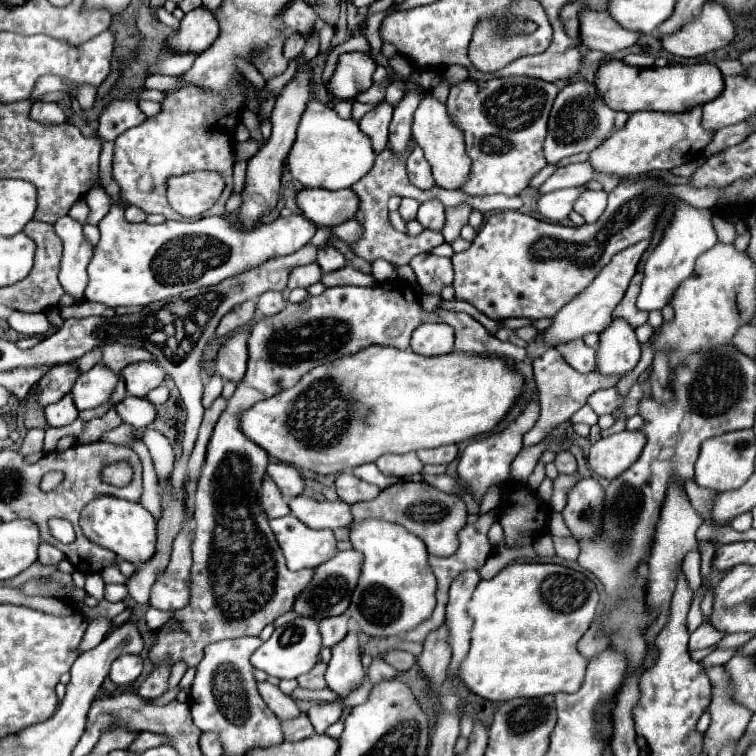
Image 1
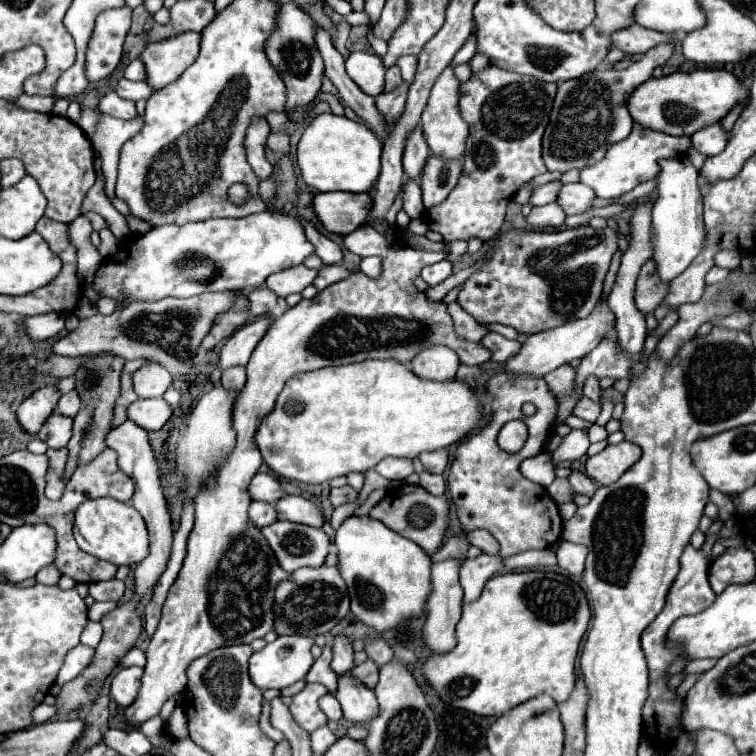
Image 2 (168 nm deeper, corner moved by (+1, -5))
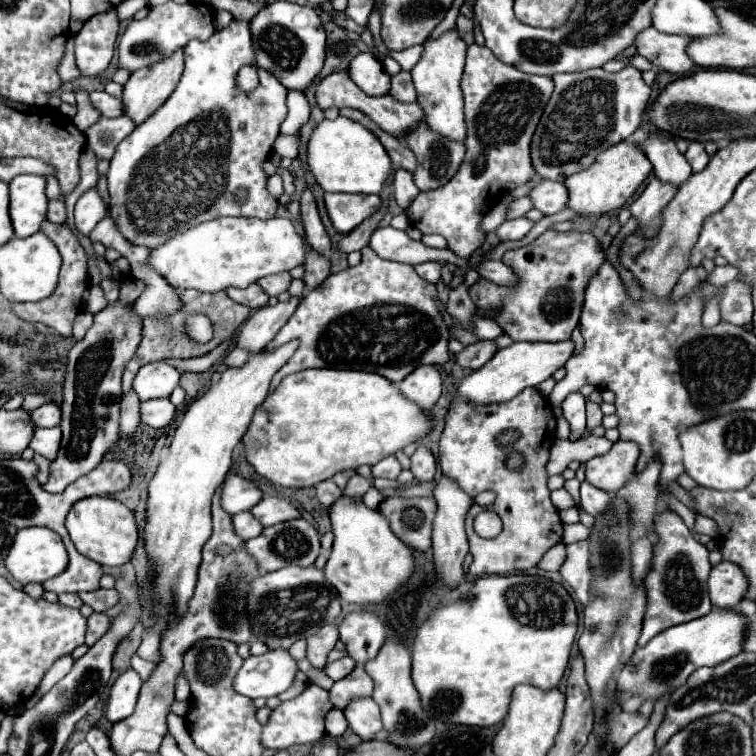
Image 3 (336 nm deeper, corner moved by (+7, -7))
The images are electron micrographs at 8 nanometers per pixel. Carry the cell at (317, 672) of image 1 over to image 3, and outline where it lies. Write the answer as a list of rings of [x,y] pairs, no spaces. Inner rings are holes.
[[[333,623],[329,627],[323,627],[317,635],[309,637],[307,639],[307,659],[309,659],[309,663],[317,669],[323,669],[323,665],[327,663],[327,655],[335,647],[337,639],[339,639],[339,631]]]

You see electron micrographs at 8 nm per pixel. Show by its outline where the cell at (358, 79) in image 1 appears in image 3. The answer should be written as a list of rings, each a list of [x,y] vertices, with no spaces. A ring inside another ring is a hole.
[[[359,53],[349,65],[349,77],[353,83],[369,95],[387,95],[391,77],[383,63],[371,53]]]

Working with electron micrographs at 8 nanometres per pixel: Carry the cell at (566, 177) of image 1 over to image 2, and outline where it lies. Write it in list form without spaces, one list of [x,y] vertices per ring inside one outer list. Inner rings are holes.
[[[559,181],[545,183],[545,185],[537,187],[537,189],[533,189],[529,203],[531,203],[533,207],[535,207],[535,205],[547,205],[547,203],[553,203],[555,197],[557,197],[557,193],[559,193],[559,189],[561,189],[561,183],[559,183]]]

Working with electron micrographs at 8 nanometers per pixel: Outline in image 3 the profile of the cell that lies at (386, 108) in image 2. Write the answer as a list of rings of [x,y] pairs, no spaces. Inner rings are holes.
[[[399,71],[395,77],[391,77],[391,89],[389,95],[399,103],[413,103],[415,101],[415,87],[409,71]]]

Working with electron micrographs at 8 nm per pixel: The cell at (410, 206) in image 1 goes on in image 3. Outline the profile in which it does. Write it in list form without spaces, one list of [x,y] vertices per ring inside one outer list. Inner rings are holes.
[[[397,169],[393,175],[393,197],[397,205],[405,211],[411,205],[411,201],[417,197],[417,193],[419,189],[413,183],[413,175],[405,169]]]

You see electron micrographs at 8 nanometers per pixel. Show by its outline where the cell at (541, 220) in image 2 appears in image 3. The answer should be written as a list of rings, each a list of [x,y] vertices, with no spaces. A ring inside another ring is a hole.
[[[517,217],[517,219],[511,219],[511,221],[505,221],[499,229],[497,229],[497,235],[499,235],[499,241],[517,241],[517,239],[523,239],[531,229],[533,229],[533,221],[529,221],[527,217]]]

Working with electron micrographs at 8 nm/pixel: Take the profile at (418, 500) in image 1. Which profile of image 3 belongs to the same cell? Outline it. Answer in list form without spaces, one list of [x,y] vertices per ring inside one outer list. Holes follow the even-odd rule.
[[[387,497],[379,503],[379,513],[391,523],[391,531],[415,551],[431,549],[431,523],[437,513],[437,503],[431,497]]]

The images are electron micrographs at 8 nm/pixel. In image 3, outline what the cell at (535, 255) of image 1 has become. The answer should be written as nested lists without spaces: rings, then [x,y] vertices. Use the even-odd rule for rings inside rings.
[[[545,231],[533,243],[505,251],[501,261],[505,261],[505,265],[517,275],[515,285],[503,287],[479,279],[469,289],[471,301],[477,309],[493,311],[493,319],[513,341],[569,339],[573,329],[579,325],[587,283],[605,261],[603,247],[589,243],[589,233]]]

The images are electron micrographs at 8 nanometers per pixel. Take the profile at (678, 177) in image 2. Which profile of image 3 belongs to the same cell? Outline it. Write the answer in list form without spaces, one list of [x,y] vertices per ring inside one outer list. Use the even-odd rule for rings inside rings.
[[[653,133],[641,143],[641,149],[645,151],[647,159],[651,161],[653,173],[659,181],[679,187],[683,181],[687,181],[691,177],[691,173],[693,173],[691,165],[677,151],[671,137],[665,137],[663,133]]]

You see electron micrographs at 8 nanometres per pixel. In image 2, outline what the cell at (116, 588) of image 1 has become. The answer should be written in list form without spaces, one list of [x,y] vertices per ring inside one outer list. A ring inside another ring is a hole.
[[[107,601],[107,603],[93,603],[93,605],[89,607],[89,619],[91,619],[91,621],[101,621],[103,613],[109,613],[109,611],[115,609],[115,607],[117,607],[117,603],[113,603],[113,601]]]

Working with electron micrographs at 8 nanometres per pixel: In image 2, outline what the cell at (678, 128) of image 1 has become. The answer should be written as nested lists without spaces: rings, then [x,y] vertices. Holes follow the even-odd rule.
[[[635,125],[631,135],[615,145],[611,145],[611,149],[607,149],[605,157],[591,165],[585,167],[579,175],[581,183],[589,185],[597,197],[601,199],[615,199],[631,189],[635,189],[639,183],[655,179],[659,173],[659,159],[663,157],[683,157],[685,151],[691,147],[691,139],[689,137],[673,137],[667,133],[659,133],[659,131],[651,131],[645,127]]]

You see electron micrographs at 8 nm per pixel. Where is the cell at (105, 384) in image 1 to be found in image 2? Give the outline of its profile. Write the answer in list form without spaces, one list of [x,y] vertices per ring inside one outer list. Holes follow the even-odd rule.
[[[69,391],[67,395],[63,395],[63,397],[59,399],[55,411],[57,411],[59,415],[65,415],[65,417],[75,417],[77,411],[79,411],[79,403],[81,403],[81,399],[79,399],[77,391]]]

